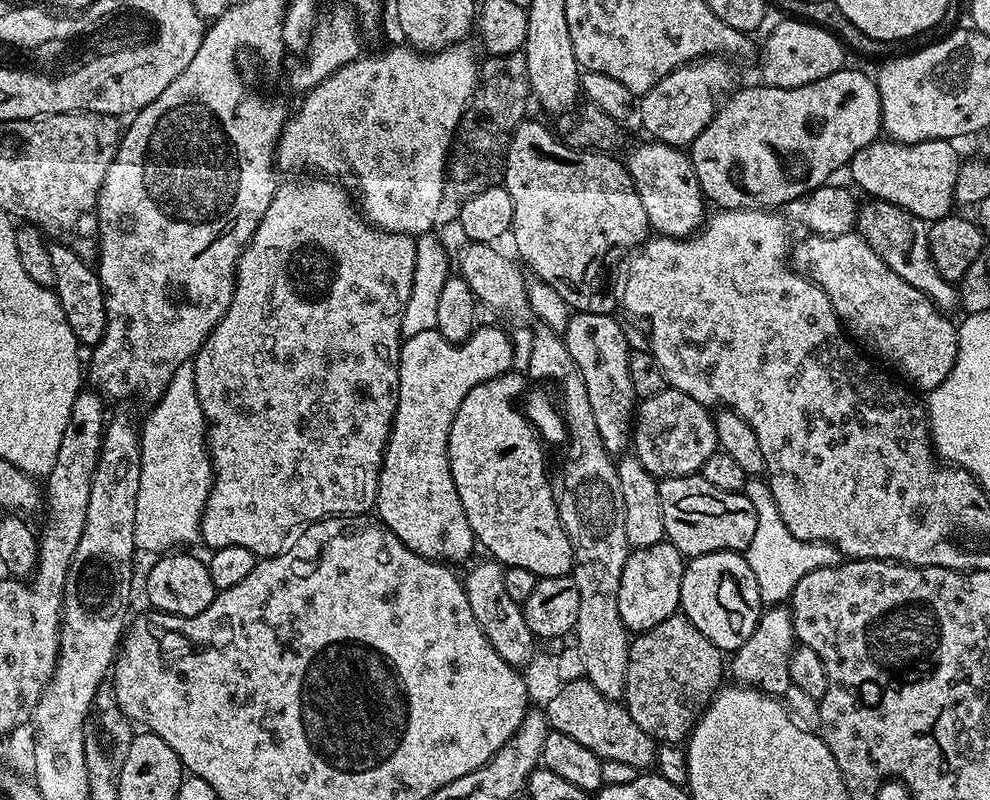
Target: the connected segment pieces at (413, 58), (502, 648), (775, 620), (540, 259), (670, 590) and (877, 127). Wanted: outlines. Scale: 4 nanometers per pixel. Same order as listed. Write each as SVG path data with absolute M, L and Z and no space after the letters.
M461 42L453 44L451 48L441 48L438 52L427 54L417 52L411 46L388 48L385 52L378 53L377 56L364 54L354 62L342 66L334 74L330 74L330 78L326 78L320 84L315 84L315 86L309 88L306 95L301 99L305 100L301 102L300 109L293 116L291 113L287 117L274 149L275 167L280 170L283 170L283 168L297 168L300 172L309 168L312 171L309 173L319 174L324 178L335 178L343 187L354 193L355 199L358 201L359 211L364 219L379 231L397 232L413 238L431 233L435 229L432 227L435 226L436 219L440 216L440 207L444 204L444 196L446 197L446 169L449 152L452 151L452 144L460 127L460 120L467 111L473 97L475 97L478 85L482 80L481 65L478 60L476 62L476 52L470 45L471 43Z
M491 558L485 561L485 564L474 565L468 577L465 575L462 580L468 592L470 610L474 610L474 618L478 618L478 626L482 626L490 646L498 650L498 658L502 658L512 668L523 670L538 651L537 637L532 635L530 626L526 626L523 607L514 602L510 594L506 594L504 568Z
M765 607L761 611L760 621L754 634L750 634L750 638L746 638L746 642L742 642L742 646L731 653L730 676L736 679L733 681L737 685L756 688L768 696L783 697L786 689L792 685L790 662L792 650L797 647L797 644L791 607Z
M531 118L517 125L505 155L502 187L514 202L510 241L516 247L515 255L535 279L553 287L577 313L613 311L611 302L600 293L604 284L600 271L608 248L636 250L650 236L642 198L638 198L625 161L614 157L569 148Z
M667 542L645 548L634 548L629 551L626 566L622 570L622 582L618 586L618 614L629 633L649 632L654 626L658 626L658 622L666 622L666 618L677 615L685 563L685 556L674 545Z
M845 66L826 76L819 78L818 81L810 82L809 85L794 86L793 88L773 88L767 86L759 86L760 88L740 88L737 87L717 107L716 113L710 118L710 122L706 126L706 130L702 130L702 134L698 134L698 138L694 138L694 142L690 145L690 155L692 157L692 165L694 166L694 174L700 183L700 191L704 193L709 201L716 203L717 209L726 208L766 208L769 210L783 209L783 204L788 204L791 200L807 197L809 192L813 192L815 188L820 188L824 184L829 183L833 179L832 175L839 170L840 167L851 165L854 154L858 154L858 150L862 150L866 146L870 146L882 136L882 106L880 105L880 95L876 89L875 79L871 75L868 76L864 72L859 72L856 68Z

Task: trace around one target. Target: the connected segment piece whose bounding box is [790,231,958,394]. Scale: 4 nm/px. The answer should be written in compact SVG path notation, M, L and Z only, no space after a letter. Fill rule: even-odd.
M855 231L841 236L805 237L791 245L791 267L813 280L830 298L830 306L834 306L847 335L877 361L885 360L897 377L905 376L900 378L913 389L921 388L921 393L927 394L942 386L946 374L954 370L954 358L958 358L957 325L951 324L951 319L934 307L922 290L902 282Z

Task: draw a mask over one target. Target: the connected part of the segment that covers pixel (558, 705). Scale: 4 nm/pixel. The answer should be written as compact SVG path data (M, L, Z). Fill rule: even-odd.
M565 679L558 694L546 705L546 715L551 731L574 738L574 742L586 746L586 750L594 750L600 760L626 762L638 770L651 769L656 763L657 741L648 736L634 718L630 718L623 703L606 698L606 694L598 694L589 680Z

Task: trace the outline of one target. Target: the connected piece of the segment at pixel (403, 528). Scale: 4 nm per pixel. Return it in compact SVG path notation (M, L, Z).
M477 327L471 336L467 336L461 344L454 342L446 342L446 338L442 338L442 334L435 330L423 332L422 334L414 334L407 337L400 345L400 381L398 382L398 394L396 395L396 417L392 419L392 432L388 436L388 449L384 451L384 465L380 467L380 485L378 486L378 494L376 495L375 515L378 517L384 527L390 529L401 542L414 554L418 554L427 560L435 560L441 564L456 566L459 560L464 560L471 554L474 549L474 537L470 530L470 522L466 522L466 514L462 510L462 498L458 498L458 490L454 486L454 478L450 474L450 462L448 461L448 431L454 422L454 414L458 414L458 406L462 406L462 398L466 398L466 394L470 394L470 390L474 390L474 386L478 386L482 382L486 382L495 376L502 376L505 372L511 372L514 368L512 358L512 338L506 331L500 328L484 328Z

